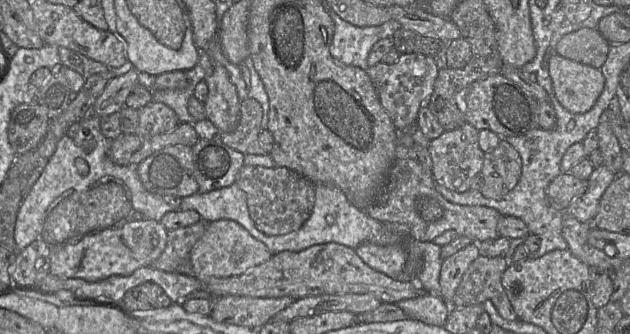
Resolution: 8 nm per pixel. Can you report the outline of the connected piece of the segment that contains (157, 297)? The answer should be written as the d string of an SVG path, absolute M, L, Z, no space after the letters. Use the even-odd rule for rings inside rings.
M145 282L129 289L118 305L124 315L133 317L136 311L166 308L172 303L160 286L152 282Z

